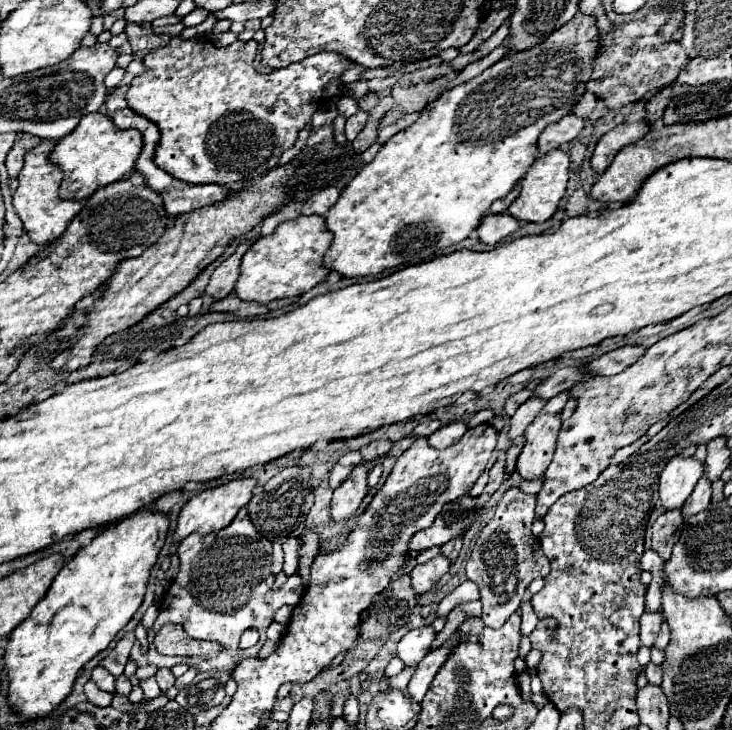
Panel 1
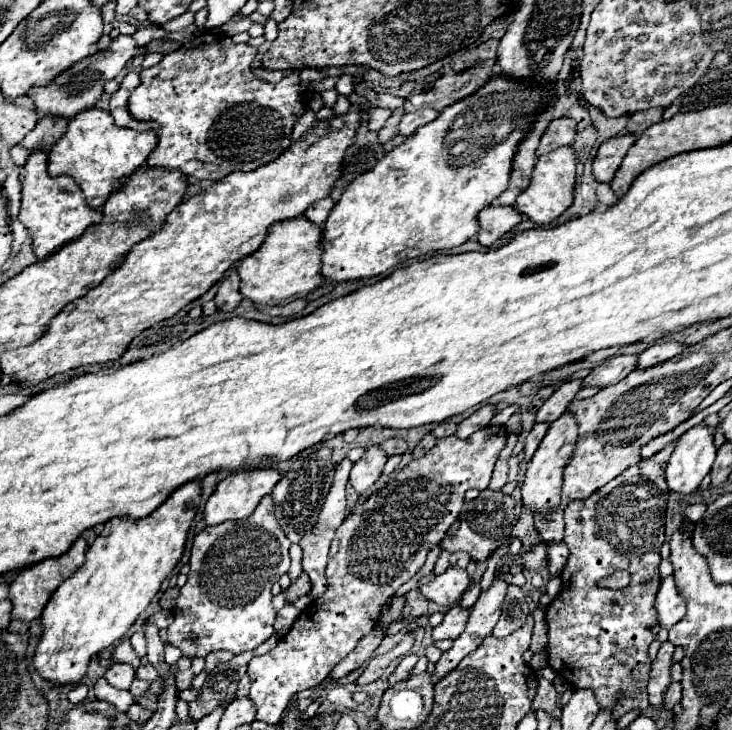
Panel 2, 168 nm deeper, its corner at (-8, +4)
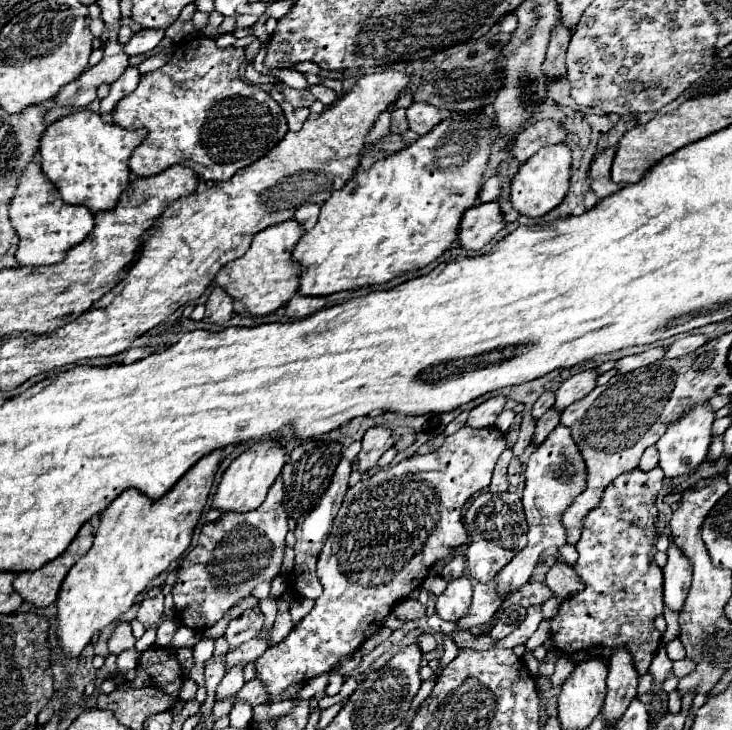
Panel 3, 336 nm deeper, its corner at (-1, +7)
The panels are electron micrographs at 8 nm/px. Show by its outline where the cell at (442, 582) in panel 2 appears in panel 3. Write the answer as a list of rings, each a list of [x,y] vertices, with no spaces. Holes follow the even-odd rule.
[[[465,576],[449,582],[447,590],[437,598],[437,610],[435,610],[437,616],[441,620],[457,622],[459,618],[469,614],[471,596],[473,596],[473,586]]]

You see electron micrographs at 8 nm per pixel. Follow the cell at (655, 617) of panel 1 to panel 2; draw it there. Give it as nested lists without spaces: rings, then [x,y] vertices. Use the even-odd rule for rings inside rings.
[[[672,575],[660,583],[660,591],[656,595],[654,607],[658,611],[658,623],[662,629],[672,629],[686,615],[684,599],[678,595]]]

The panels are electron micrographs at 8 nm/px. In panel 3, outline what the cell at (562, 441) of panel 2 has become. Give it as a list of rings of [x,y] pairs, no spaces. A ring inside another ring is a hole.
[[[557,426],[551,436],[531,454],[527,468],[525,468],[525,490],[523,490],[523,506],[525,516],[529,522],[529,542],[513,562],[505,566],[503,572],[497,574],[497,582],[501,582],[501,590],[517,592],[525,586],[545,550],[551,546],[565,546],[567,544],[567,530],[561,524],[561,514],[573,504],[573,500],[585,490],[587,476],[585,476],[585,460],[571,438],[571,430],[567,426]]]

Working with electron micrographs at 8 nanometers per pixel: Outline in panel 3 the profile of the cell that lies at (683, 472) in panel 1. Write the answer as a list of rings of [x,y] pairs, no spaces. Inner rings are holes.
[[[709,400],[697,402],[695,406],[687,408],[685,414],[671,422],[667,432],[661,436],[661,440],[655,444],[657,452],[659,452],[659,466],[665,472],[667,478],[677,478],[683,474],[691,474],[697,470],[697,466],[705,460],[707,452],[709,452],[709,444],[711,444],[711,424],[715,420],[715,412],[709,406]]]

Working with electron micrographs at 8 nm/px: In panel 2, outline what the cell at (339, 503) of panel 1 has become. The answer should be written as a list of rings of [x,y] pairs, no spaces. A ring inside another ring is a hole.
[[[374,445],[370,449],[366,449],[366,453],[362,455],[362,459],[358,463],[354,463],[352,471],[350,471],[350,485],[354,487],[354,491],[358,495],[362,495],[366,489],[370,489],[382,473],[382,467],[386,463],[386,453]]]

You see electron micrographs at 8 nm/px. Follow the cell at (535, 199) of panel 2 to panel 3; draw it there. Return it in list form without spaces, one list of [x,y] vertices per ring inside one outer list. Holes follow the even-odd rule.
[[[551,144],[541,148],[531,160],[521,164],[519,172],[511,180],[511,204],[525,216],[539,218],[559,206],[569,190],[571,178],[571,150],[567,144]]]

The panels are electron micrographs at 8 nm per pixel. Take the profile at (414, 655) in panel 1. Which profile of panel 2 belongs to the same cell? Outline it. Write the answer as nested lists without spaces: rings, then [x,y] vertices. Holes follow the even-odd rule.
[[[454,605],[450,611],[444,613],[444,621],[432,629],[432,639],[456,639],[468,621],[468,609],[462,609],[460,605]]]

